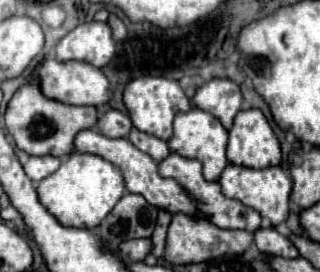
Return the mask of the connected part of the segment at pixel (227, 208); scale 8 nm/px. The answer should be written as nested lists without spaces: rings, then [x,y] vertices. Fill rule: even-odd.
[[[169,153],[169,155],[159,163],[159,175],[161,175],[161,177],[171,177],[171,179],[175,179],[175,181],[189,193],[189,197],[195,201],[197,209],[199,209],[211,223],[215,223],[217,227],[225,227],[225,229],[245,229],[245,231],[257,231],[257,229],[261,227],[261,215],[259,215],[255,209],[245,207],[245,205],[243,205],[241,201],[237,201],[237,199],[225,197],[219,183],[205,181],[205,177],[203,177],[203,173],[201,173],[201,163],[199,163],[199,161],[181,157],[181,155],[177,155],[177,153]]]

